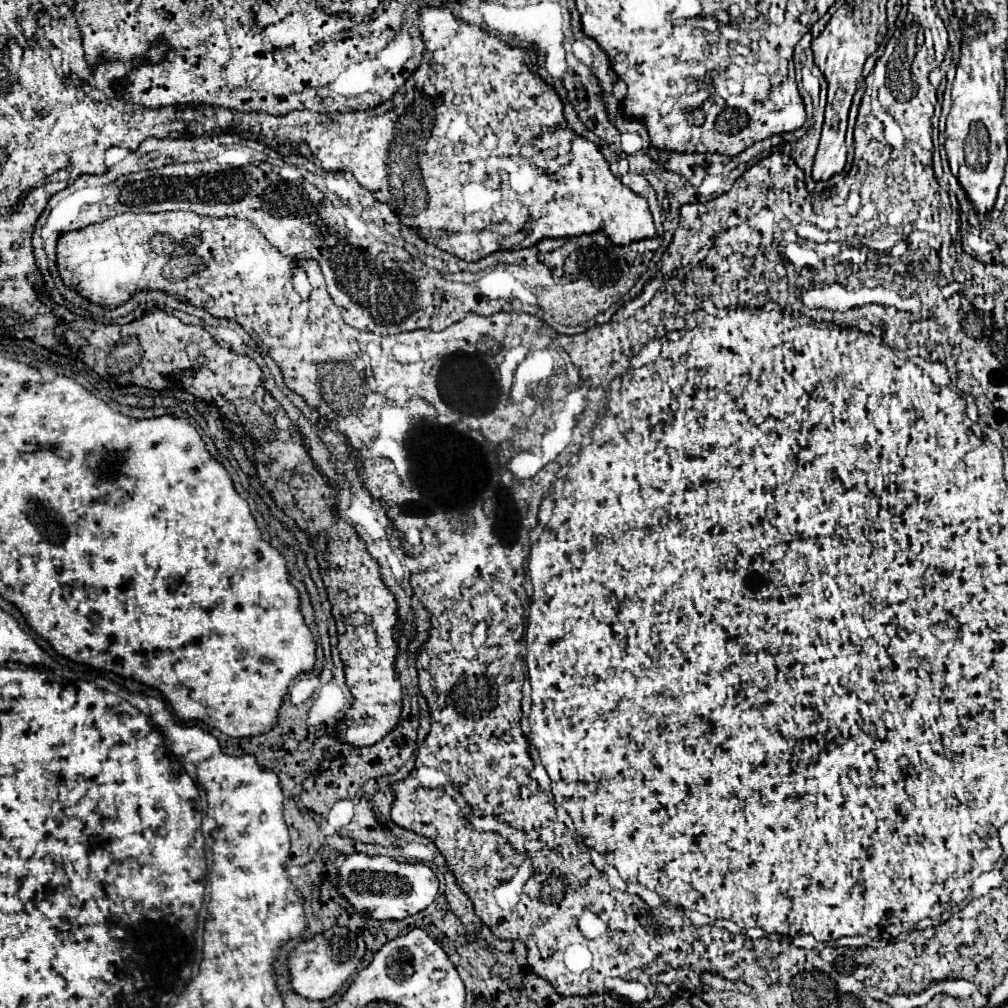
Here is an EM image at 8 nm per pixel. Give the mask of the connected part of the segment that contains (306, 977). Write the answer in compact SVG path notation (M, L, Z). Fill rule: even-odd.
M332 927L310 941L300 943L290 955L290 983L292 989L306 999L328 999L332 997L360 967L366 955L366 943L360 935L348 931L346 927Z

